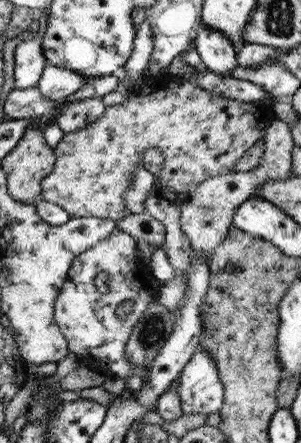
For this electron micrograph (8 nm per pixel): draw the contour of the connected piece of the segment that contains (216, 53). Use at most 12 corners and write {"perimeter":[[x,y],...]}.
{"perimeter":[[212,27],[195,37],[206,69],[227,78],[238,65],[236,48]]}

